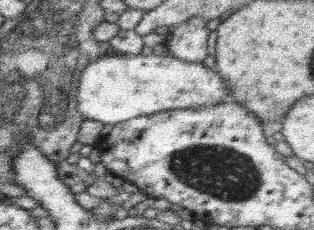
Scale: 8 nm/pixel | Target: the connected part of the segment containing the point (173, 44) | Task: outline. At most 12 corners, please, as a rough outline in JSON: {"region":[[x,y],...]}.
{"region":[[202,17],[170,27],[170,55],[203,63],[210,30]]}

